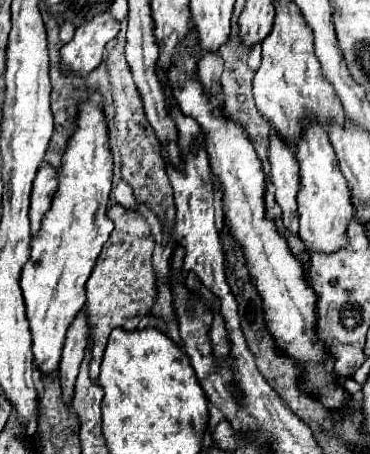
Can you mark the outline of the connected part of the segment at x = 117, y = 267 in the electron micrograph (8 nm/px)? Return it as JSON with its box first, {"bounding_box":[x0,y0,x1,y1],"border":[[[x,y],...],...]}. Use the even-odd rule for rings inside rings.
{"bounding_box":[84,205,156,381],"border":[[[114,205],[108,209],[108,217],[114,223],[114,231],[104,245],[100,259],[86,283],[86,305],[84,313],[88,319],[88,343],[92,351],[90,359],[90,375],[92,381],[98,381],[102,355],[110,337],[110,331],[116,327],[122,329],[136,329],[140,319],[150,311],[156,297],[156,279],[152,269],[152,249],[154,239],[150,233],[150,227],[146,219],[134,211],[126,209],[122,205]]]}

